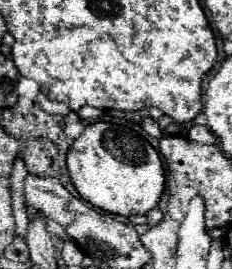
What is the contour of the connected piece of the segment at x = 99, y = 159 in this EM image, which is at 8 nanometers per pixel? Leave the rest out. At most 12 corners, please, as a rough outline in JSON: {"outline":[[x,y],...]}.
{"outline":[[89,122],[67,154],[71,182],[119,216],[155,208],[165,172],[145,162],[125,164],[103,144],[109,122]]}

